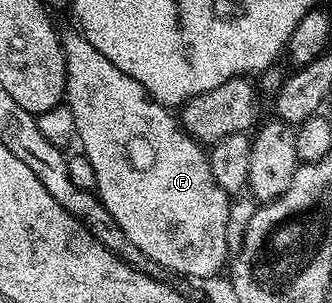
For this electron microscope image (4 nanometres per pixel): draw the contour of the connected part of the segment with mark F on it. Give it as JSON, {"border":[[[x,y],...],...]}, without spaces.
{"border":[[[73,30],[63,31],[60,38],[60,46],[63,50],[65,62],[66,106],[73,112],[74,134],[77,139],[80,137],[79,149],[90,160],[90,165],[94,167],[95,193],[98,195],[100,202],[106,208],[106,212],[110,212],[110,216],[118,224],[118,228],[122,228],[125,236],[143,252],[149,263],[157,262],[158,265],[165,266],[166,269],[173,270],[176,274],[189,274],[192,278],[214,277],[223,266],[225,269],[230,258],[230,250],[228,254],[229,195],[222,187],[217,186],[208,167],[208,154],[205,151],[200,151],[203,150],[201,143],[197,142],[195,138],[191,138],[182,129],[169,107],[149,98],[145,90],[141,89],[133,78],[123,74],[114,64],[110,64],[110,60],[106,60],[106,56],[102,56],[102,52],[98,52],[98,48],[94,48],[94,44],[90,44],[90,40],[86,40],[83,33]]]}

